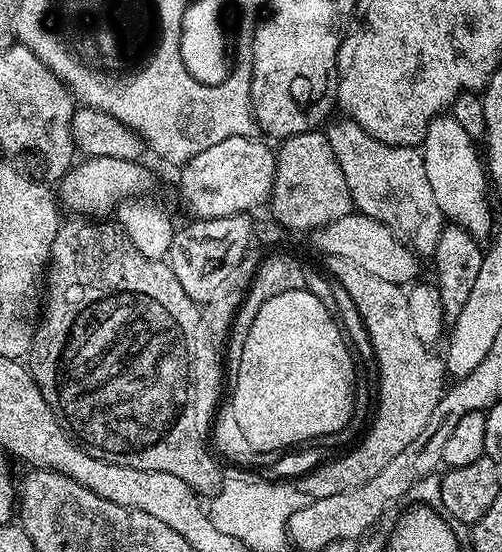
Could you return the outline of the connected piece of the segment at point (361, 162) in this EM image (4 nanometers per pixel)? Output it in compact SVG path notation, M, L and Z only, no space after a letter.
M340 116L332 127L327 127L326 133L330 148L334 148L334 156L342 168L342 176L346 176L346 188L350 188L353 207L359 213L386 224L386 228L390 228L390 232L394 232L394 236L415 250L417 255L435 255L438 236L442 236L446 219L434 200L421 151L414 146L386 144L370 136L347 116Z

